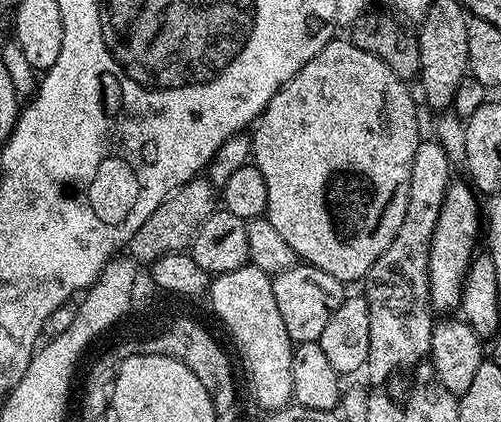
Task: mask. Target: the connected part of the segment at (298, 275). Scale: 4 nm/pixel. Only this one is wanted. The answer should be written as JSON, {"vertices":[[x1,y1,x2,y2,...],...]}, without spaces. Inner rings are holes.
{"vertices":[[295,263,291,269,285,269,272,277,272,295,276,295,276,307,280,310,280,319,284,319,284,331,288,331,291,341,303,345,309,341,318,341,328,319,336,312,336,307,348,296,348,289,341,281,337,281,328,271,320,271,320,267]]}

